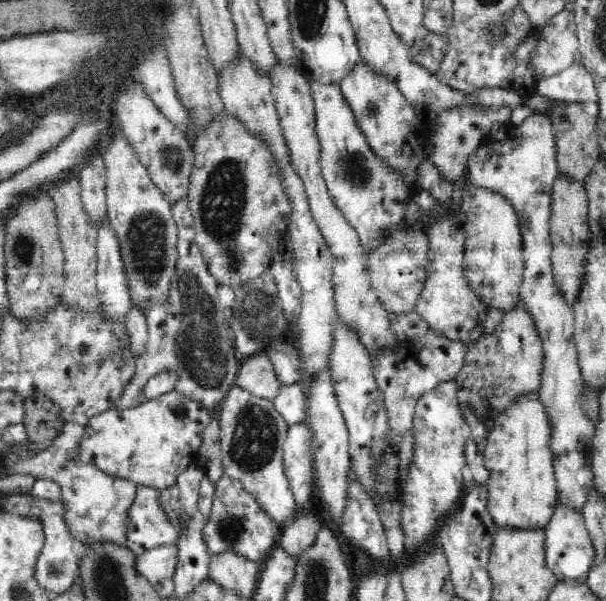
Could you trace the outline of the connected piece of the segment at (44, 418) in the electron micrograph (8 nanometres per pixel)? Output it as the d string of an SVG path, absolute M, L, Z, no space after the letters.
M31 396L25 399L23 424L26 428L28 446L37 453L46 451L51 441L62 431L64 418L60 407L43 396Z

